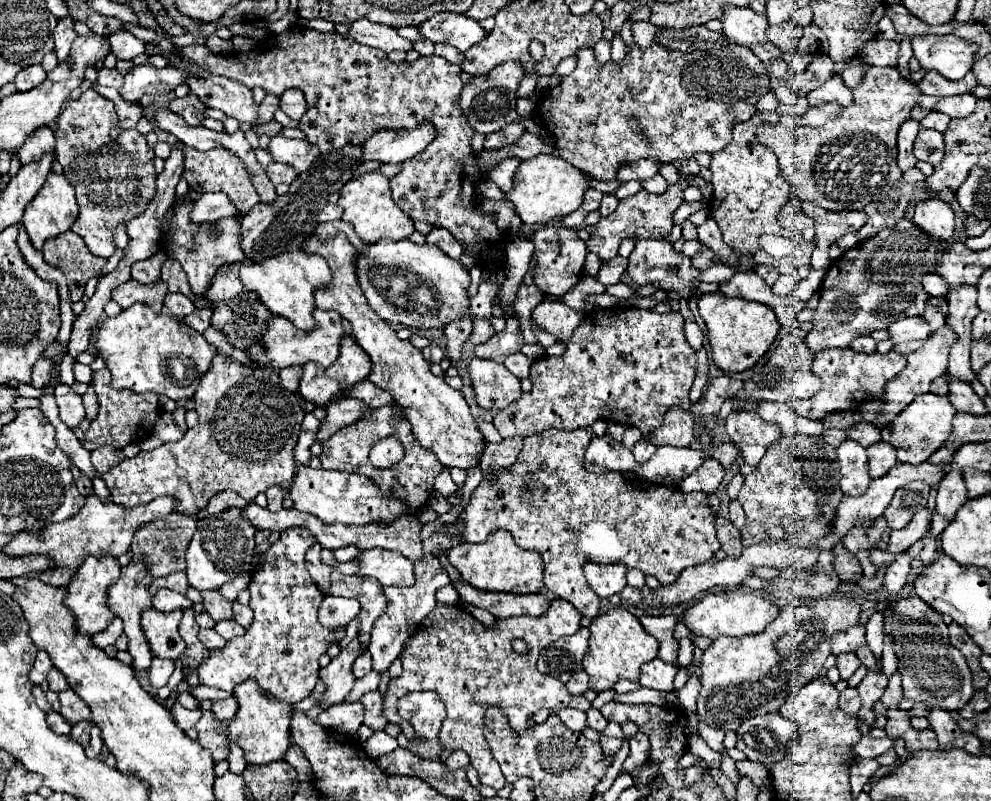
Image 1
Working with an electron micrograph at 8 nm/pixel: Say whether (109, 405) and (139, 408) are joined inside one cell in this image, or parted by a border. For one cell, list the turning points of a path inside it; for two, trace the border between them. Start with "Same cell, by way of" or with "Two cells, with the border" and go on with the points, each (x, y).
Same cell, by way of (138, 409)

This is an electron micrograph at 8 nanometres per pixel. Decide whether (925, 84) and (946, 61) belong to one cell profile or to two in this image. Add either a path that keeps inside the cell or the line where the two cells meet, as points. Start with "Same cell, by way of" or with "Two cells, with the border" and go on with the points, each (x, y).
Two cells, with the border (927, 71), (938, 71), (938, 73), (941, 73), (951, 81), (959, 81), (971, 72)

